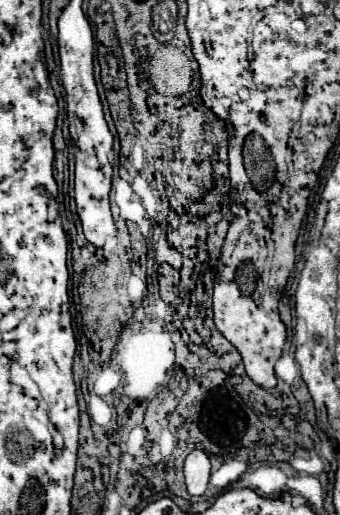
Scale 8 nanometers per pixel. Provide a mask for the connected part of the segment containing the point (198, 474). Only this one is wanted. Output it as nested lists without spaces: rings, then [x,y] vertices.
[[[194,449],[184,461],[184,477],[190,495],[204,495],[210,477],[210,459],[202,449]]]

